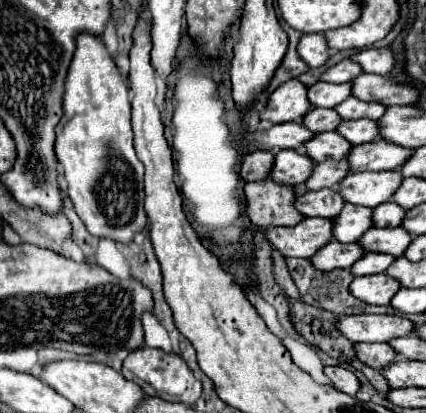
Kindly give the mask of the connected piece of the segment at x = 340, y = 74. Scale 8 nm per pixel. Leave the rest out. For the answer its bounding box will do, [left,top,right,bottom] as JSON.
[321,60,363,84]

